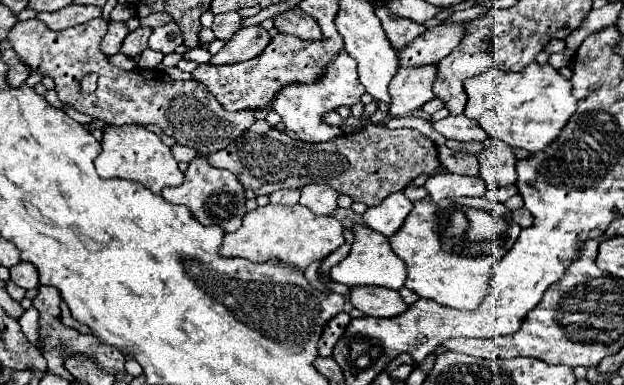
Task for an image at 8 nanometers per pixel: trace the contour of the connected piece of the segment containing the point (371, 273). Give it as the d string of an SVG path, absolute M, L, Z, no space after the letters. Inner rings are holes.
M354 224L352 232L354 232L352 250L350 250L348 258L344 258L338 266L334 266L330 270L330 276L336 282L346 284L348 288L352 288L352 286L384 286L384 288L400 290L406 282L406 266L402 264L402 260L398 260L398 256L394 256L388 238L362 224Z

